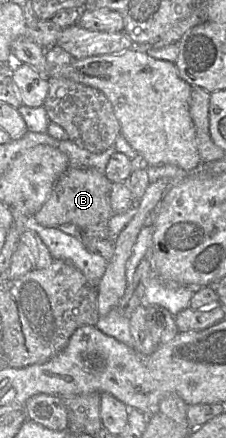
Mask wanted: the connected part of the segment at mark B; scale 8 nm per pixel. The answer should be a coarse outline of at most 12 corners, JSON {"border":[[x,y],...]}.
{"border":[[69,167],[34,215],[52,228],[84,230],[113,216],[112,183]]}

